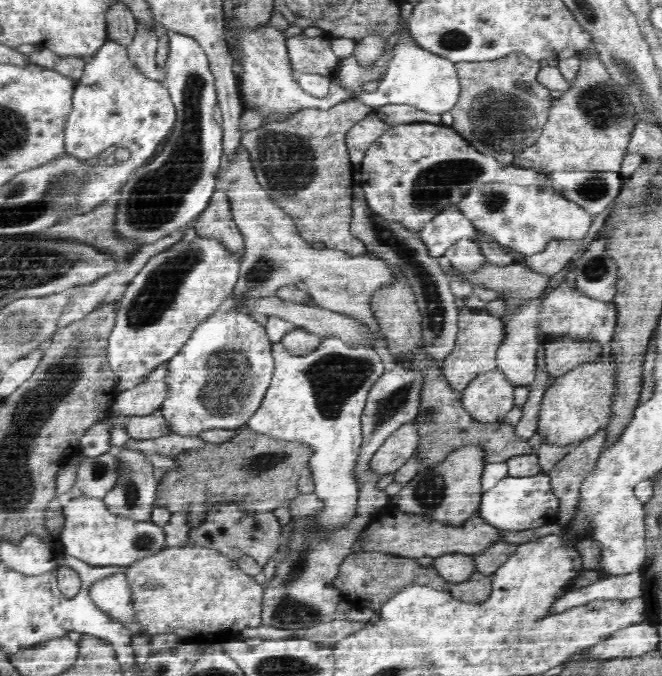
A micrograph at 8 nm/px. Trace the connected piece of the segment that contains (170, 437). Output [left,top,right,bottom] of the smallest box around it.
[126,433,204,458]

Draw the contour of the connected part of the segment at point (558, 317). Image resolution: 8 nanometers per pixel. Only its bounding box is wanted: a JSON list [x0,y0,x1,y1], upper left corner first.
[496,282,617,387]

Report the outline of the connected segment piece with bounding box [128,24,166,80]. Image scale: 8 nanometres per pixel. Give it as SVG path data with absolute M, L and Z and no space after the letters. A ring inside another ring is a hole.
M138 24L132 44L128 46L128 56L131 57L132 63L148 76L148 79L164 80L166 78L165 69L158 67L155 60L158 39L158 34L154 29Z

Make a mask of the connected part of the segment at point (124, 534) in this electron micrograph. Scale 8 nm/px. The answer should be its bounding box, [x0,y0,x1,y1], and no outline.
[59,494,166,567]

